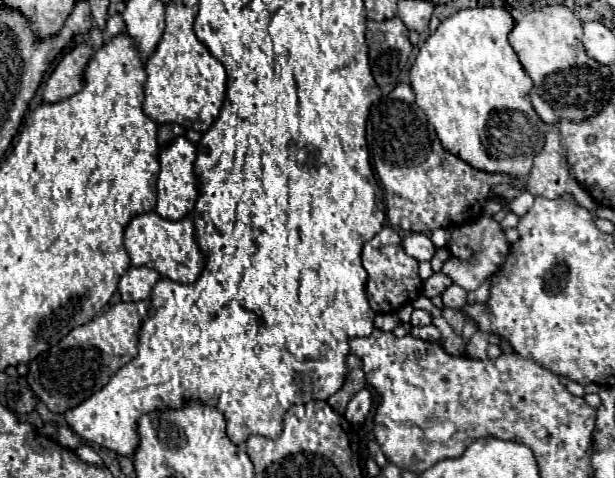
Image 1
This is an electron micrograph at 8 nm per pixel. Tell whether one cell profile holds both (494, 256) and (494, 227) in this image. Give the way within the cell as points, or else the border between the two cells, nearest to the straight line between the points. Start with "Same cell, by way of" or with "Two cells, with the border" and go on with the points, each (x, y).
Same cell, by way of (489, 242)

